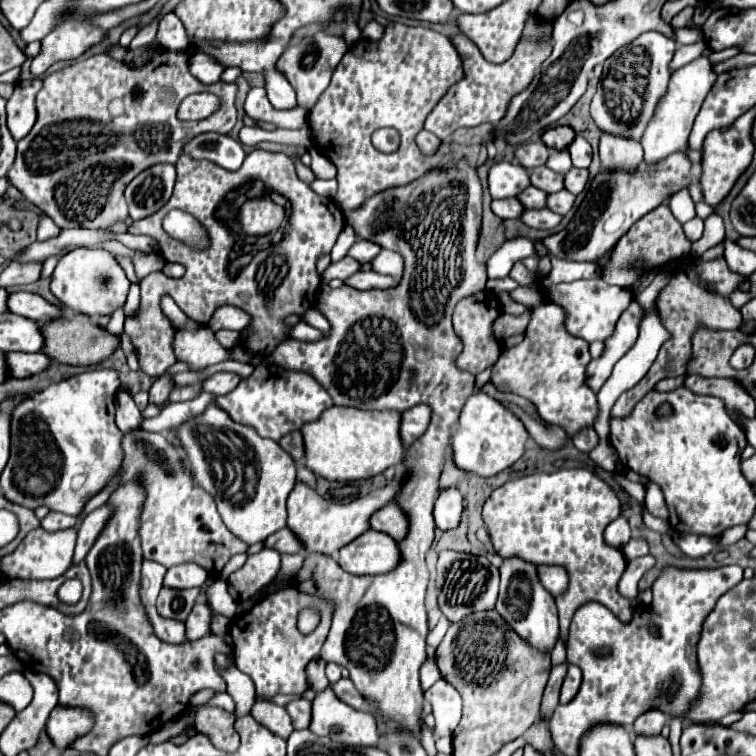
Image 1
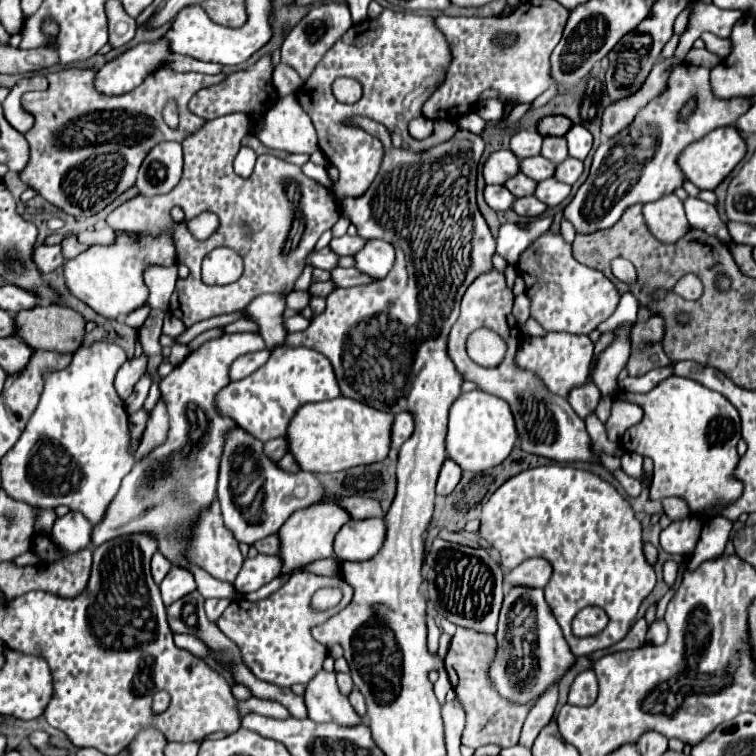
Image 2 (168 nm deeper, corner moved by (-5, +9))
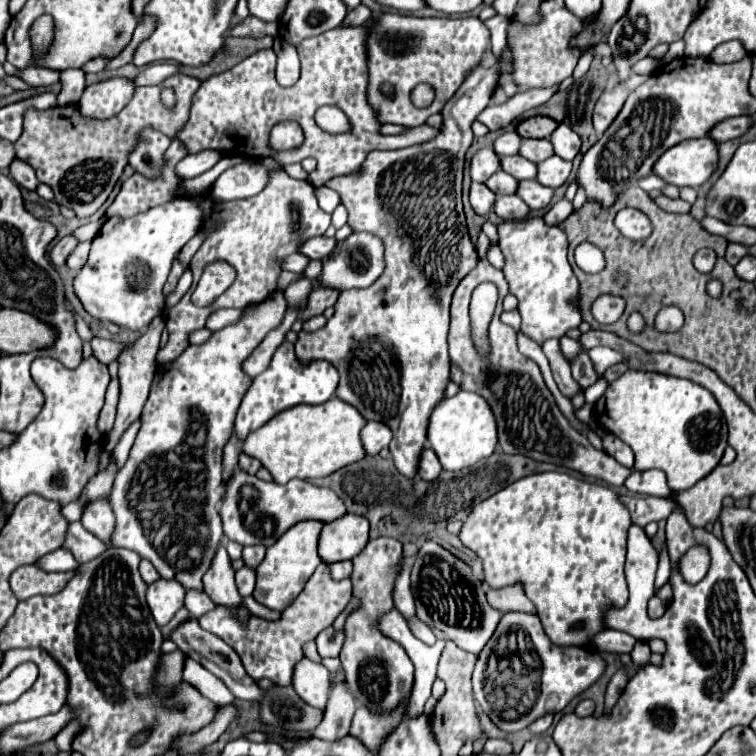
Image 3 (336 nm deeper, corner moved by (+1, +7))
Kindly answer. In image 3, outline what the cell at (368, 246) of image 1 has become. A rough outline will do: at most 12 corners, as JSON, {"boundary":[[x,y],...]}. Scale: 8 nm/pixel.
{"boundary":[[317,236],[299,252],[323,260],[337,246],[335,238]]}

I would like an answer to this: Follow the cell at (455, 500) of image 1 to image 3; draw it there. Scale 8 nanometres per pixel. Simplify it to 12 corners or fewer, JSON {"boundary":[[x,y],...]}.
{"boundary":[[427,446],[421,456],[419,476],[433,482],[443,472],[437,454]]}

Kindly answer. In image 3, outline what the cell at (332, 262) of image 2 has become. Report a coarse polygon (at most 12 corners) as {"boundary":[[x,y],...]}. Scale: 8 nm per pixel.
{"boundary":[[301,252],[285,258],[285,270],[303,272],[309,258]]}

